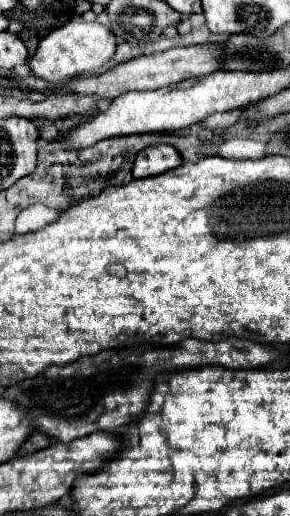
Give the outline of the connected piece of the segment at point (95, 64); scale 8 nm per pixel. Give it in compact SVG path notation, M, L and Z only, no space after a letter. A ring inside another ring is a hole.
M75 17L69 23L43 35L35 55L29 57L27 65L35 77L53 85L61 85L71 77L97 73L99 67L103 67L113 57L113 53L115 53L115 37L107 27L103 27L97 21L87 23L81 17Z

